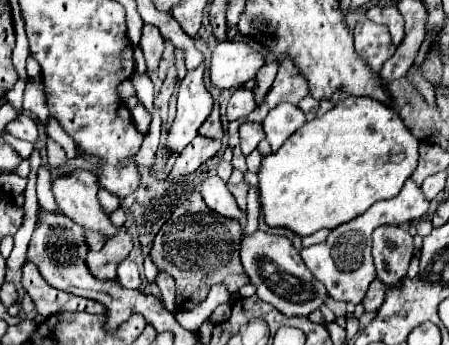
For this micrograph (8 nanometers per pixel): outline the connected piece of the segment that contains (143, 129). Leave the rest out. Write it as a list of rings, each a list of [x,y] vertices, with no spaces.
[[[138,101],[138,105],[136,105],[130,113],[132,113],[132,119],[134,119],[136,127],[140,129],[140,133],[142,133],[142,135],[146,135],[146,133],[148,133],[148,129],[150,129],[150,121],[152,121],[152,115],[148,113],[148,109]]]

